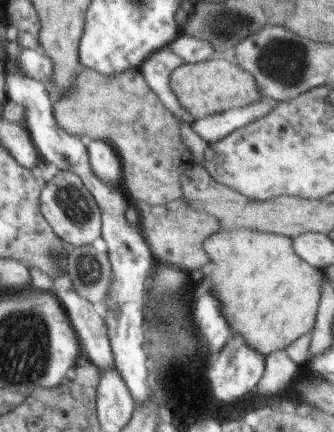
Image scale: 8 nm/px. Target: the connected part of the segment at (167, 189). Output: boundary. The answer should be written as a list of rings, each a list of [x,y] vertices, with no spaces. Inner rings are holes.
[[[85,69],[77,75],[74,88],[68,88],[53,104],[57,124],[70,135],[87,135],[92,140],[106,140],[119,154],[123,167],[122,188],[130,203],[163,206],[183,197],[182,180],[191,165],[191,156],[183,144],[182,125],[163,104],[140,70],[129,70],[120,76],[106,76]]]

